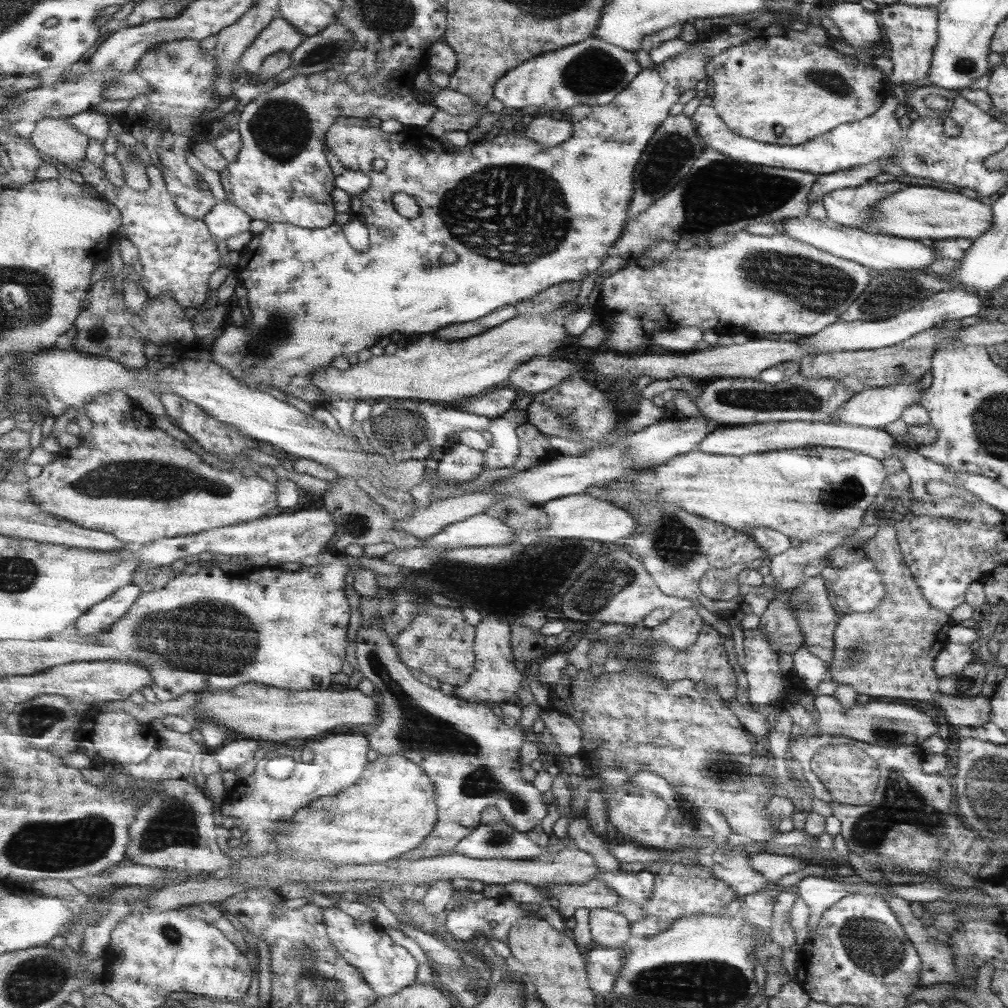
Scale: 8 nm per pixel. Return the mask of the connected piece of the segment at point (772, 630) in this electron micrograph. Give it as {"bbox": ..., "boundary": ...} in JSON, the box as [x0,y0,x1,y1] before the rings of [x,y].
{"bbox":[760,591,802,654],"boundary":[[[790,591],[773,595],[772,603],[760,616],[760,629],[767,635],[774,652],[792,654],[802,646],[802,634],[787,604]]]}

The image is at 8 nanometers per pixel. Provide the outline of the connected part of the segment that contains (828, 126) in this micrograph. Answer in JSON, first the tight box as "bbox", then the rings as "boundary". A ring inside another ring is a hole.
{"bbox":[708,35,886,146],"boundary":[[[782,35],[751,40],[712,57],[708,64],[708,78],[714,82],[712,105],[730,130],[758,142],[795,146],[829,133],[841,124],[873,114],[882,105],[882,84],[886,77],[863,58],[845,56],[815,43],[802,45]]]}

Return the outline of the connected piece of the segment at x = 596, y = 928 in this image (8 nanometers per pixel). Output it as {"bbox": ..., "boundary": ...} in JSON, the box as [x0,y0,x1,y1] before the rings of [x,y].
{"bbox":[590,909,635,949],"boundary":[[[593,909],[590,914],[590,927],[596,946],[621,949],[635,941],[632,922],[619,911]]]}

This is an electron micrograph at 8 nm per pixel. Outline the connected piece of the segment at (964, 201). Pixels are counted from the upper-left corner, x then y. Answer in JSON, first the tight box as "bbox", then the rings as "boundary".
{"bbox":[870,186,992,241],"boundary":[[[903,186],[897,192],[882,198],[874,204],[870,210],[870,223],[873,224],[877,233],[887,234],[893,237],[915,239],[918,241],[935,241],[949,238],[969,238],[972,241],[979,238],[991,226],[992,214],[990,205],[981,203],[978,199],[971,199],[961,195],[950,188],[924,187],[924,186]]]}

